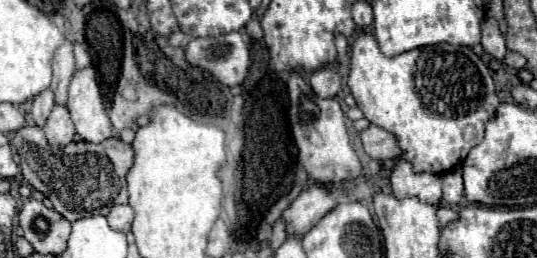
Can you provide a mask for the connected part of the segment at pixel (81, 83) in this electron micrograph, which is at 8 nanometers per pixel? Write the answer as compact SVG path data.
M92 67L74 73L66 107L76 125L76 133L84 141L102 143L114 135Z

